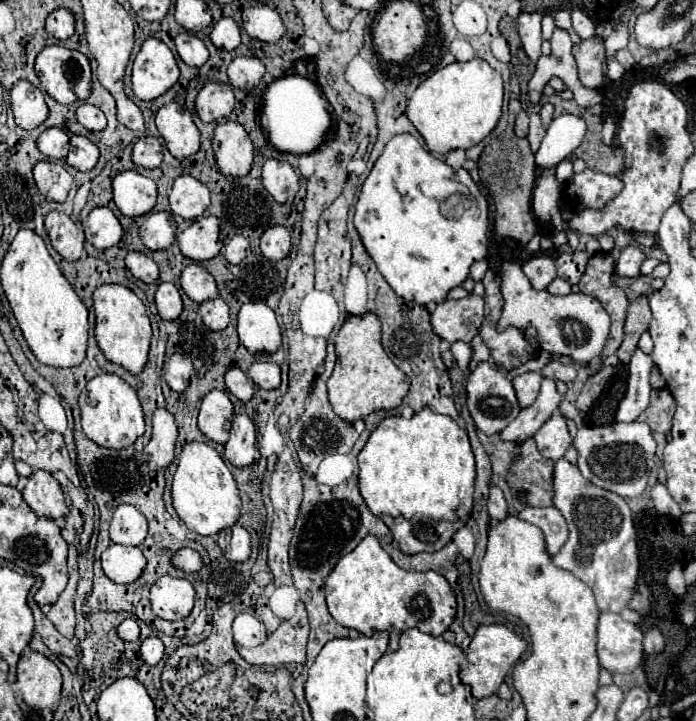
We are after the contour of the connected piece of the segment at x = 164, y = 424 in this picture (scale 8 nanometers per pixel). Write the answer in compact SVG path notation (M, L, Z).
M164 408L154 410L152 426L154 432L144 448L144 458L152 470L164 470L174 460L174 444L178 438L178 428L174 416Z

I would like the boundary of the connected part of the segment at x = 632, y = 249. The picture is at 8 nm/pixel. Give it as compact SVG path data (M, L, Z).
M626 246L620 254L620 258L616 260L616 274L624 276L624 278L638 278L640 274L640 266L646 260L646 254L636 248L636 246Z

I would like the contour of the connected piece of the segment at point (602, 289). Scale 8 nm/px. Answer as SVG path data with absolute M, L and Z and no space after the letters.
M598 252L588 260L586 272L578 282L580 292L596 298L612 318L610 338L606 342L602 358L614 354L620 348L628 310L628 298L624 290L612 282L612 274L614 274L614 256L610 252Z

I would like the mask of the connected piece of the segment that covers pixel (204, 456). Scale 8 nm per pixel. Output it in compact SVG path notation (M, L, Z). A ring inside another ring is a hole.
M188 442L182 448L172 482L172 500L178 516L192 532L200 536L214 536L236 524L240 516L240 496L234 476L222 456L206 442Z

